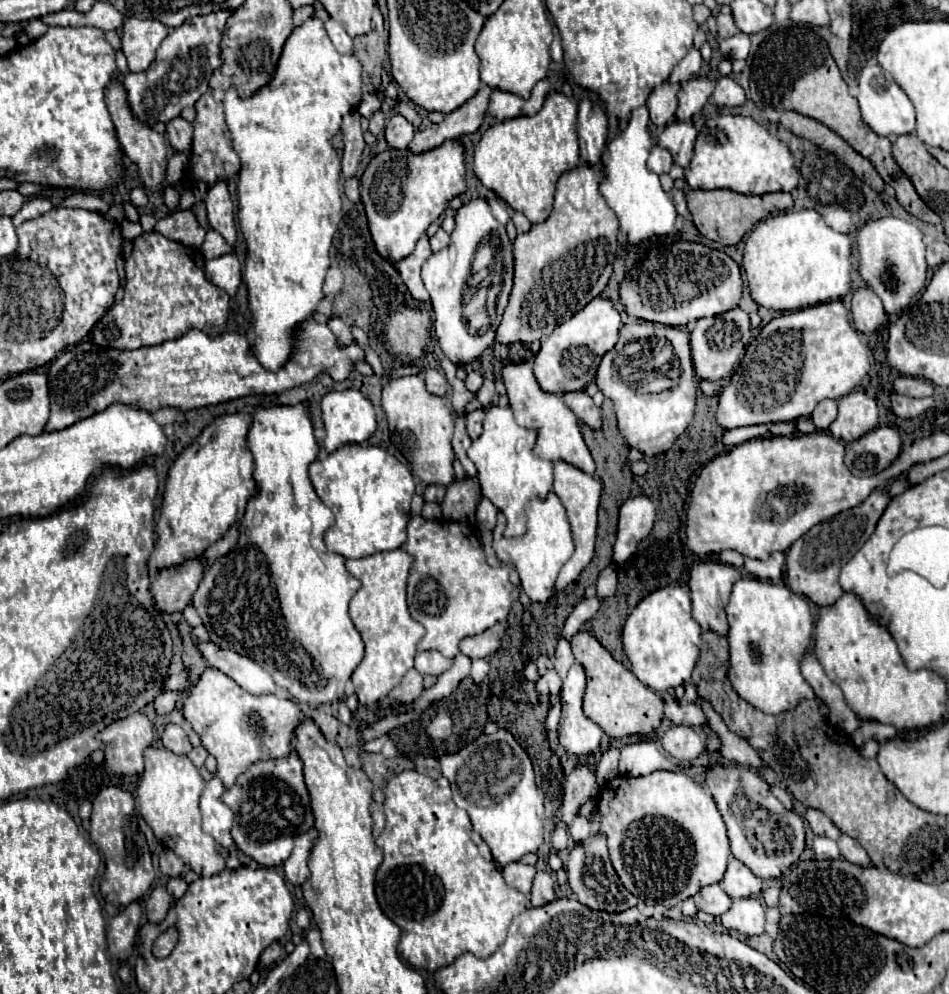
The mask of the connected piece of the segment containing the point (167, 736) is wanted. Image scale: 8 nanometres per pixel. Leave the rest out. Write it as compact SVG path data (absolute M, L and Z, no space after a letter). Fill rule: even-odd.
M168 724L164 734L162 734L162 744L166 750L174 752L174 754L188 754L192 750L192 744L184 732L182 726L176 724Z

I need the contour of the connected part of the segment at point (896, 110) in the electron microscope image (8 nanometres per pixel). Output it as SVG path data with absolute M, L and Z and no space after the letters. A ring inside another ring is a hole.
M868 64L868 66L864 66L858 82L860 82L858 104L860 104L860 110L862 110L862 120L878 136L896 138L896 136L902 136L902 134L914 134L914 130L916 130L914 104L904 94L904 90L894 82L894 78L888 72L882 70L880 64Z

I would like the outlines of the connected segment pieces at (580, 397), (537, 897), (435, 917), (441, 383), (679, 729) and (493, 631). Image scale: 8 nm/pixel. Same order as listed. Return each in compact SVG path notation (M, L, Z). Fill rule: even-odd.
M574 390L574 392L564 392L562 394L564 404L584 422L588 424L592 430L598 430L602 426L600 420L600 410L596 408L596 404L592 402L592 398L586 394L586 390Z
M538 870L536 876L534 876L534 884L532 884L532 906L544 906L552 900L556 900L554 880L548 872Z
M416 770L402 772L402 774L394 776L394 778L388 782L386 800L384 800L384 816L386 816L384 832L376 838L376 846L382 848L384 860L382 860L382 864L378 866L378 870L376 870L374 884L376 884L376 898L378 898L378 904L380 904L382 912L384 912L384 914L400 928L400 932L402 932L402 938L400 938L400 944L398 944L400 956L402 956L408 964L412 964L414 968L428 970L428 972L436 972L436 970L440 970L440 968L452 964L460 954L466 954L466 952L472 952L472 954L478 956L478 958L488 958L488 956L492 956L492 954L498 950L498 946L504 944L504 938L506 938L506 934L508 934L508 926L510 926L512 918L514 918L516 914L520 914L520 912L526 910L528 898L526 898L522 892L518 892L518 890L506 886L506 882L504 882L504 878L502 878L502 868L500 868L496 862L486 862L486 860L478 854L478 848L476 848L476 844L474 844L472 838L470 838L470 832L472 832L470 816L468 816L466 810L462 810L462 808L458 808L458 806L454 804L452 794L450 794L450 788L440 788L440 786L436 786L436 782L434 782L432 778L428 778L428 776L424 776L424 774L418 774ZM404 842L408 842L408 844L414 848L414 852L408 854L408 856L400 852L400 846L402 846Z
M426 370L424 382L426 382L426 390L430 394L434 394L434 396L444 396L446 394L446 378L444 378L442 372Z
M672 726L664 736L662 736L662 748L668 752L672 758L680 762L690 762L696 760L704 750L704 736L696 732L690 726Z
M496 623L494 626L484 630L482 634L468 636L460 642L460 652L470 656L470 658L486 658L494 654L500 648L502 634L505 634L505 628L502 623Z

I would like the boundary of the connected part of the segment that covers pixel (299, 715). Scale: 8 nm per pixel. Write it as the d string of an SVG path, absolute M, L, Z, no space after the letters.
M208 668L198 684L190 690L182 706L184 718L200 736L204 748L216 758L216 776L230 788L248 766L264 758L286 758L294 752L294 730L306 720L298 704L288 698L252 696L244 692L232 678L216 668Z

